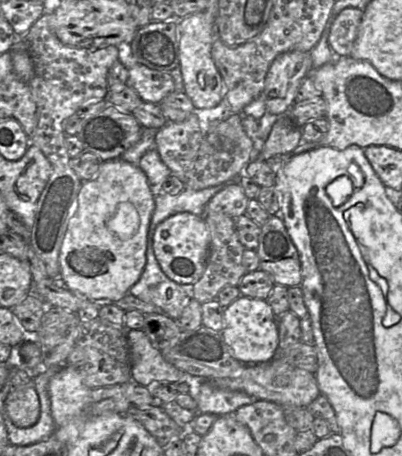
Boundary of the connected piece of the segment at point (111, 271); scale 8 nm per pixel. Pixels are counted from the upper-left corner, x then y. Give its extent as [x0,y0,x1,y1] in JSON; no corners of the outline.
[59,157,155,301]

